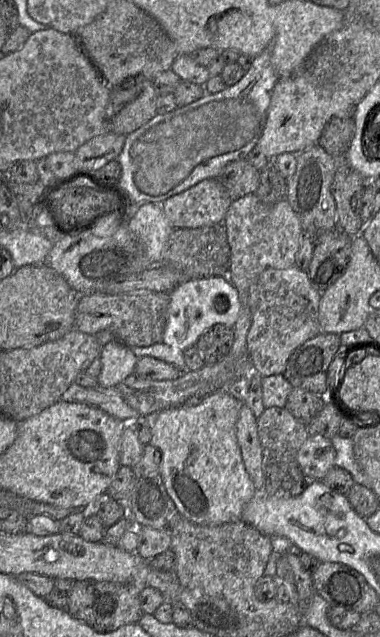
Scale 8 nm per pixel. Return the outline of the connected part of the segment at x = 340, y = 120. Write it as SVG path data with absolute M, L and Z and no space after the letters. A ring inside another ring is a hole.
M353 111L350 115L336 115L325 125L318 144L333 157L345 156L354 134Z

